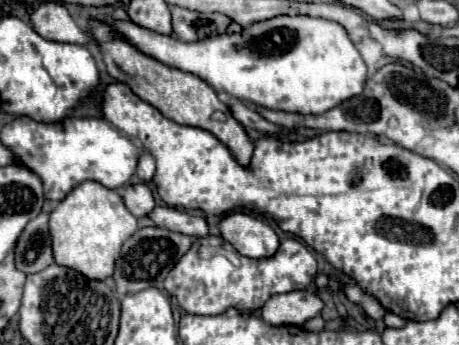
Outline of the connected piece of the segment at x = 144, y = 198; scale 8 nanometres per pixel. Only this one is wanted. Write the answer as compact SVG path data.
M144 183L128 185L122 197L124 197L124 203L128 205L128 211L132 211L132 215L136 217L146 217L156 207L154 195Z

